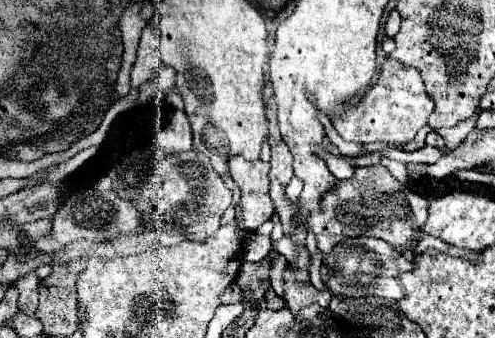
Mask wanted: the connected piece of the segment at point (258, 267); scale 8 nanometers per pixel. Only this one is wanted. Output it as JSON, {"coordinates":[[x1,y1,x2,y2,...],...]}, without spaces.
{"coordinates":[[261,259,261,261,245,261,242,263,235,283,241,287,243,297,247,301,253,301,257,309,265,307,265,293,271,287,269,275,271,275,273,263,271,259]]}

